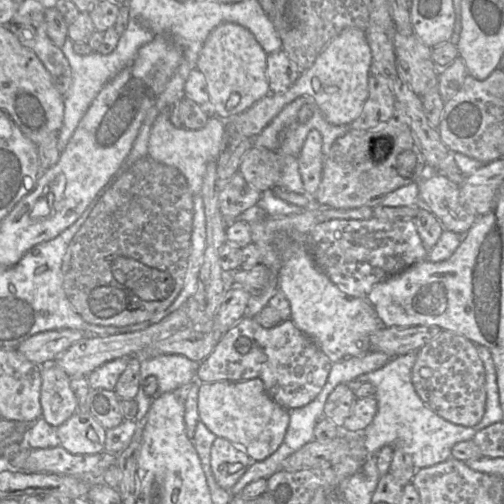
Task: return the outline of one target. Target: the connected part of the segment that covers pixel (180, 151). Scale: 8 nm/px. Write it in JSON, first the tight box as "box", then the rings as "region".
{"box":[148,108,225,195],"region":[[[168,108],[155,119],[148,142],[148,156],[157,162],[177,168],[186,178],[193,195],[201,193],[207,164],[218,160],[223,150],[225,120],[218,116],[209,118],[207,124],[198,130],[189,130],[183,126],[175,127],[169,120]]]}

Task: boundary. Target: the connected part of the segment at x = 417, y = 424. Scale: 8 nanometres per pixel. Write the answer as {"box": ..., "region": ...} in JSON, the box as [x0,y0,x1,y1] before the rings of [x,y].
{"box":[355,351,503,471],"region":[[[417,351],[394,357],[384,367],[355,379],[359,383],[370,383],[375,387],[377,412],[370,425],[361,431],[369,456],[375,456],[384,446],[400,448],[411,455],[415,471],[446,461],[452,456],[452,448],[456,443],[472,440],[478,431],[503,419],[494,361],[490,362],[490,366],[487,361],[485,368],[488,371],[485,372],[486,408],[483,418],[477,425],[465,427],[445,420],[421,400],[412,383],[412,369],[416,358]]]}

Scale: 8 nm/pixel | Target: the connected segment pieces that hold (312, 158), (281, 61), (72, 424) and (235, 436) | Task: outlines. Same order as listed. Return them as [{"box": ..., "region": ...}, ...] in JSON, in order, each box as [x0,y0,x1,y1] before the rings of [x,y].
[{"box":[298,130,325,196],"region":[[[311,130],[298,156],[299,172],[308,196],[315,195],[322,181],[325,160],[322,145],[323,140],[320,132]]]},{"box":[266,50,301,94],"region":[[[284,50],[268,54],[266,72],[271,94],[287,91],[301,75],[296,64],[289,60]]]},{"box":[56,411,106,454],"region":[[[79,411],[56,428],[60,445],[72,454],[104,451],[106,430],[91,413]]]},{"box":[198,378,290,462],"region":[[[257,378],[237,382],[201,383],[198,392],[198,412],[200,420],[212,433],[235,445],[244,446],[244,451],[254,462],[263,461],[278,449],[284,440],[290,420],[289,412],[271,399],[263,382]]]}]

